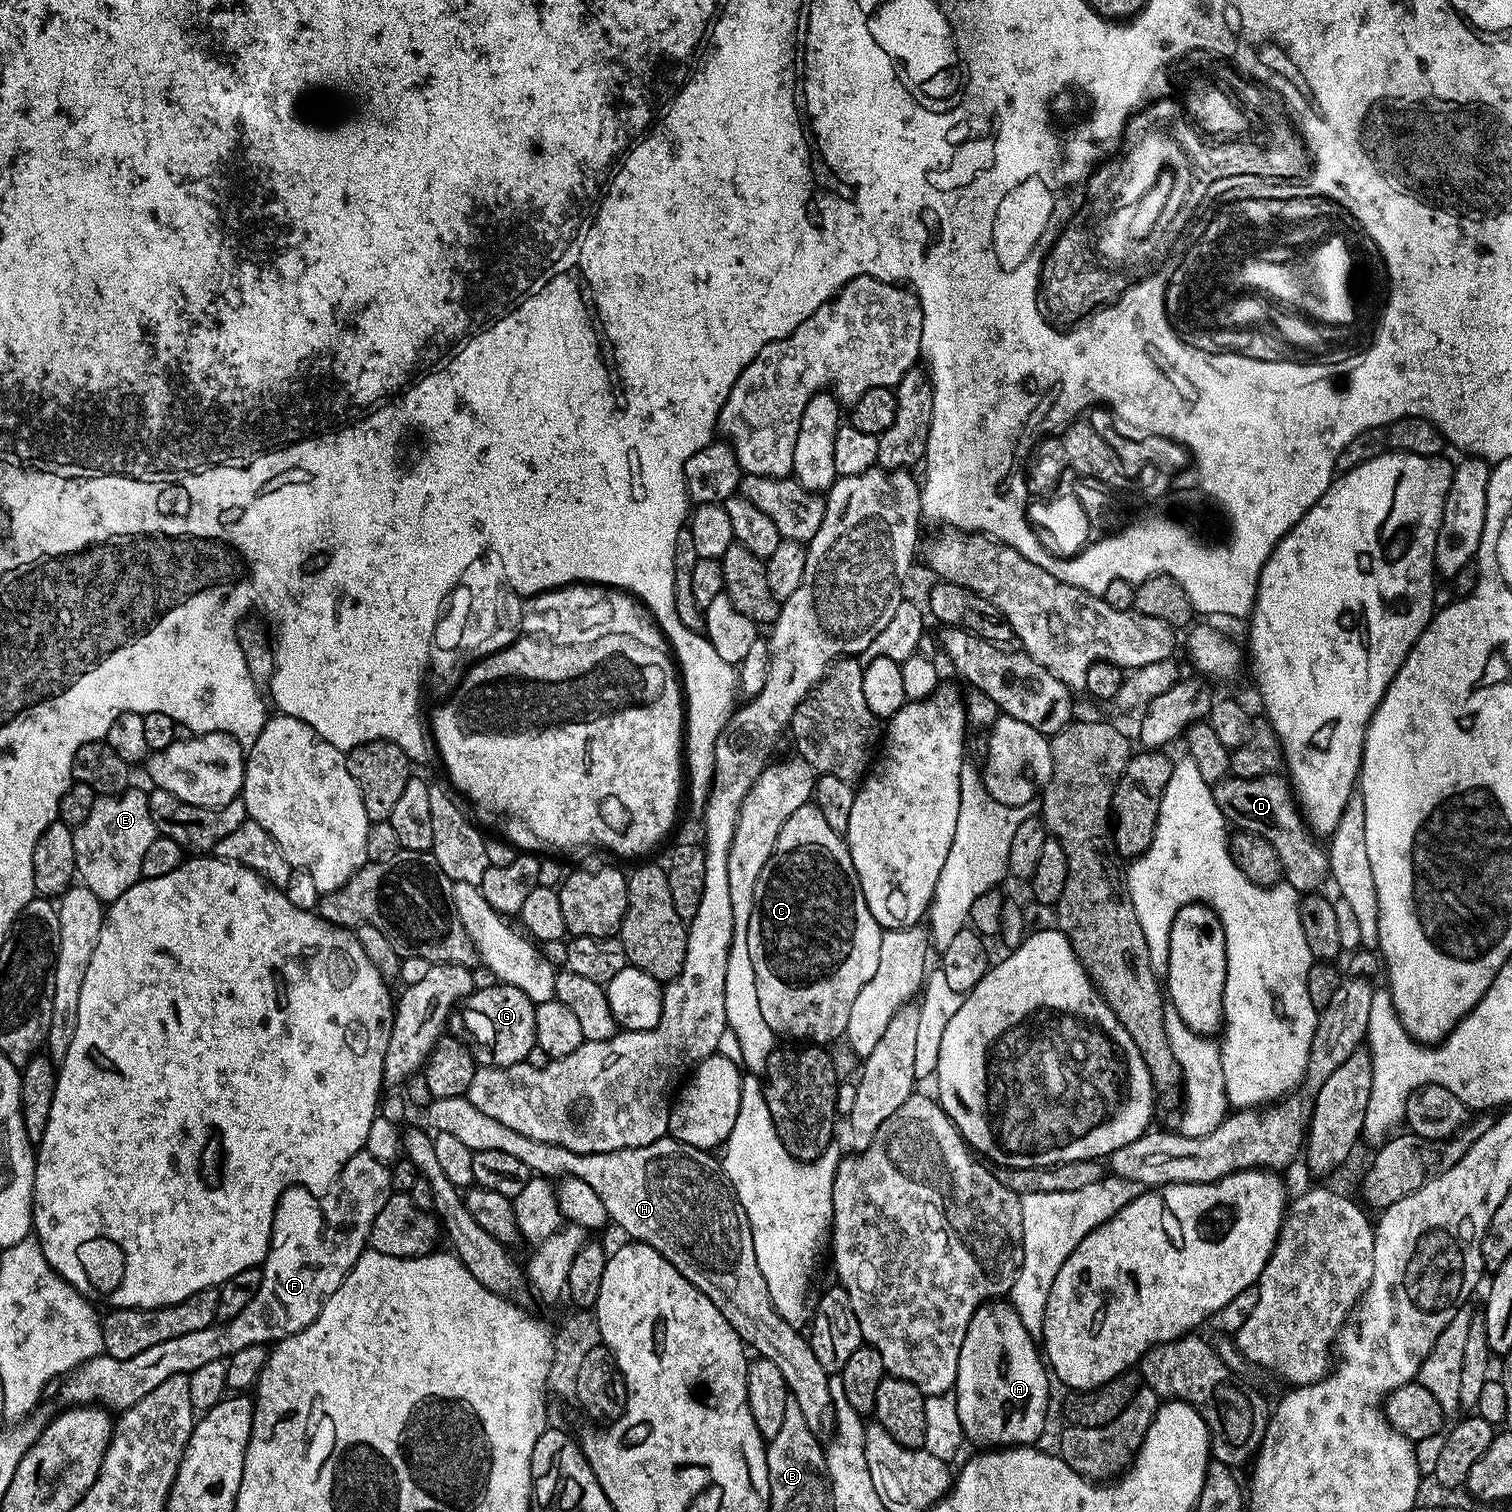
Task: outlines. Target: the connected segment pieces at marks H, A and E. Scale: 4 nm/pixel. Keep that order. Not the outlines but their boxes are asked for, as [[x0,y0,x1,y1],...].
[[426,1095,836,1434],[954,1298,1050,1450],[72,786,157,902]]

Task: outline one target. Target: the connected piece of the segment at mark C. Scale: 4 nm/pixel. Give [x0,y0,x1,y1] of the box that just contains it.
[746,802,882,1046]

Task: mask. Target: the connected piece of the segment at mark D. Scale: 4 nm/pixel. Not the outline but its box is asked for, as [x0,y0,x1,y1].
[1212,774,1330,894]

